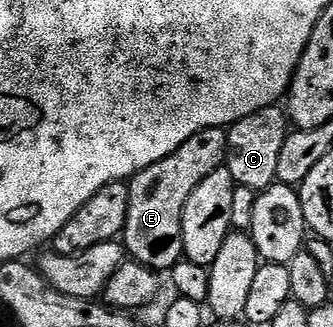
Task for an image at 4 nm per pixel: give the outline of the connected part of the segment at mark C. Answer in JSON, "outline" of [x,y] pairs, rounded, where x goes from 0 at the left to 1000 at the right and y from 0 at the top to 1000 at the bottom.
{"outline":[[[826,318],[781,343],[757,343],[757,355],[733,355],[733,367],[706,373],[679,398],[673,517],[697,526],[697,550],[712,566],[784,587],[835,557],[841,465],[853,465],[853,428],[865,407],[865,349],[841,327]]]}

